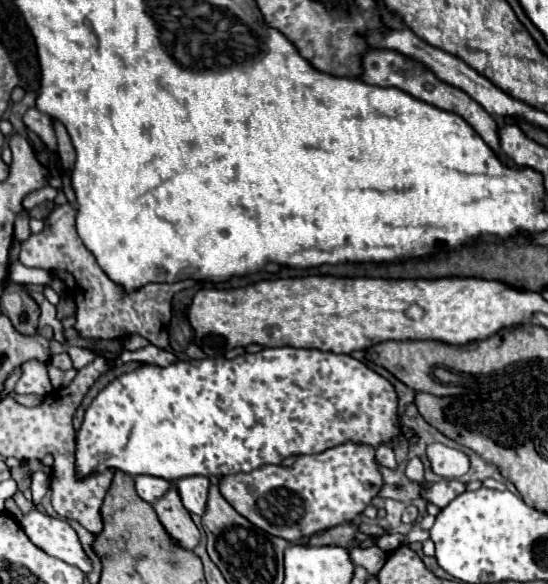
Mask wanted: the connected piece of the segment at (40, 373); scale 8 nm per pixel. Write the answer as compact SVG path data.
M26 361L22 365L22 377L16 385L16 393L34 393L46 397L52 391L46 365L40 361Z

